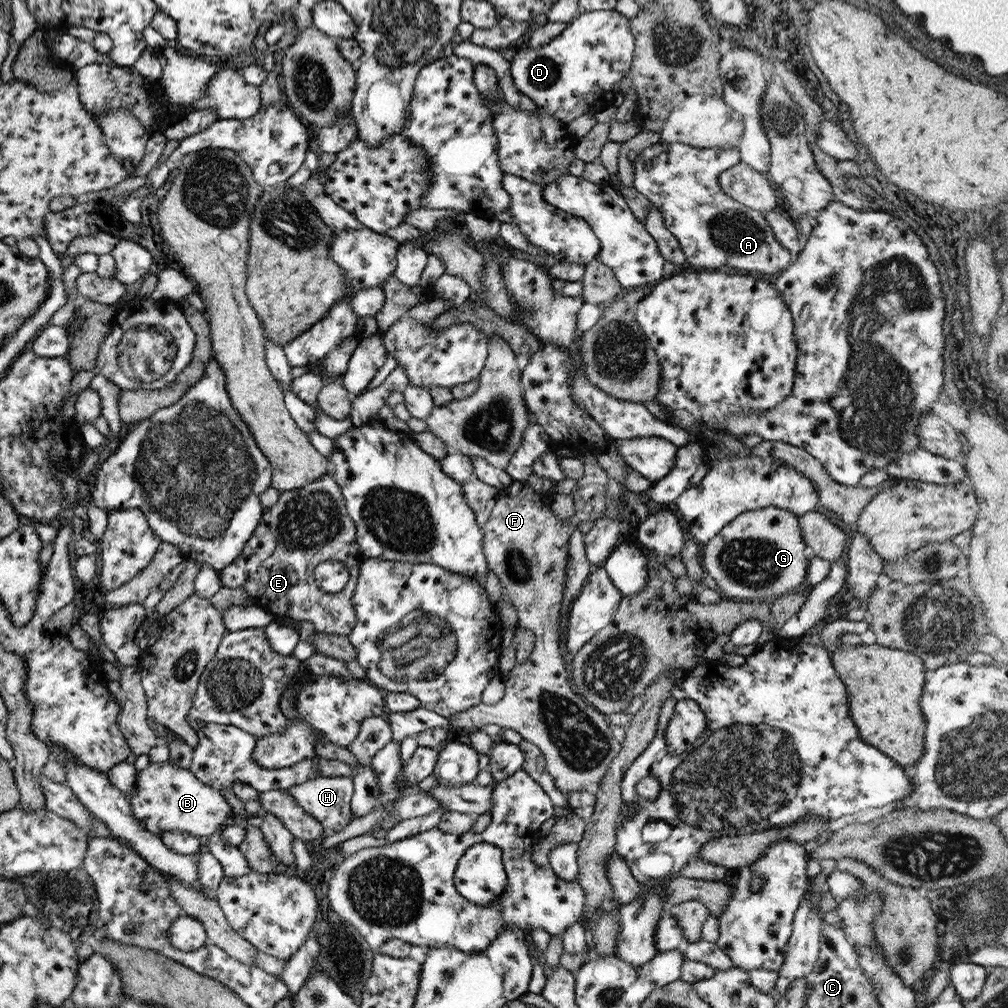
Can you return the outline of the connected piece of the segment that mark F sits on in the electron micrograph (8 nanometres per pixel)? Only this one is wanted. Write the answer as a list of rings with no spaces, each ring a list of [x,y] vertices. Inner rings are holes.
[[[511,480],[496,493],[495,505],[481,527],[482,554],[488,570],[497,577],[505,598],[514,606],[517,626],[531,630],[535,643],[527,659],[521,663],[516,662],[504,677],[504,693],[499,702],[492,705],[480,702],[463,711],[457,711],[455,715],[449,715],[448,721],[449,725],[463,731],[467,731],[470,726],[481,728],[486,724],[515,730],[522,739],[531,742],[543,753],[545,771],[551,776],[555,787],[568,800],[569,792],[586,790],[589,783],[598,784],[609,767],[609,761],[621,749],[621,744],[611,735],[606,717],[569,689],[567,672],[559,654],[558,619],[565,577],[564,565],[569,559],[568,539],[574,528],[577,528],[578,521],[559,521],[549,511],[550,502],[550,496],[531,491],[529,484],[517,480]]]

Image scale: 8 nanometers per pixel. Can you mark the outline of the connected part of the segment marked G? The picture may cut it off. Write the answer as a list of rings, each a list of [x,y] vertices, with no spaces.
[[[768,507],[743,512],[725,524],[702,547],[700,568],[717,584],[717,592],[724,600],[749,602],[770,596],[779,598],[782,594],[805,588],[809,552],[800,538],[796,516],[785,510]]]

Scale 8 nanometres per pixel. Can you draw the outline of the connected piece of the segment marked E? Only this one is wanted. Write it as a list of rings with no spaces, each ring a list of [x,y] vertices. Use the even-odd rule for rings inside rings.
[[[329,470],[325,476],[321,476],[319,480],[311,482],[311,484],[305,484],[303,488],[279,492],[277,501],[262,512],[259,524],[241,549],[241,553],[230,564],[217,572],[219,586],[241,588],[241,590],[245,590],[245,594],[251,598],[255,606],[279,619],[311,622],[316,633],[325,634],[325,636],[330,634],[349,635],[356,621],[351,596],[353,596],[353,588],[359,575],[359,566],[365,560],[355,544],[355,534],[355,526],[346,514],[344,499]],[[325,561],[341,562],[349,572],[349,581],[337,594],[321,592],[313,581],[313,568]]]

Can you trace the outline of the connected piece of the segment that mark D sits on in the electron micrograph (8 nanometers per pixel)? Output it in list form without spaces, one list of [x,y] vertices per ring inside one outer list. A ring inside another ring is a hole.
[[[611,9],[579,14],[563,32],[541,47],[532,50],[522,43],[505,56],[517,92],[566,124],[573,118],[595,115],[617,103],[621,79],[629,68],[633,48],[626,19]]]

